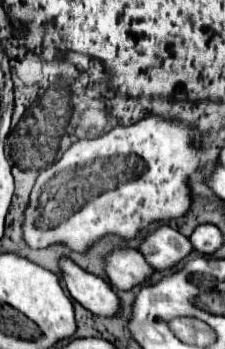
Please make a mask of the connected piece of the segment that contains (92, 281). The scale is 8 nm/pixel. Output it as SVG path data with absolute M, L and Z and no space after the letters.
M60 257L58 267L62 271L62 281L66 283L70 295L88 311L96 315L114 315L118 311L118 297L104 279L84 271L72 259Z

